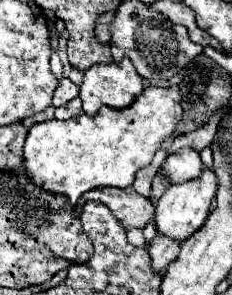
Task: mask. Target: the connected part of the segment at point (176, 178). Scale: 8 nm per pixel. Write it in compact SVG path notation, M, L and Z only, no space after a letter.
M183 148L183 150L167 156L167 162L165 162L167 178L173 184L181 184L181 182L197 178L199 172L203 172L203 168L205 166L199 158L199 152L193 148Z

